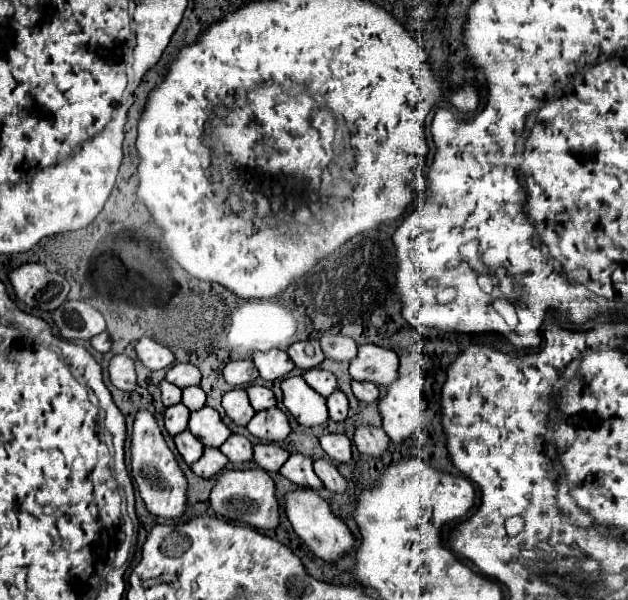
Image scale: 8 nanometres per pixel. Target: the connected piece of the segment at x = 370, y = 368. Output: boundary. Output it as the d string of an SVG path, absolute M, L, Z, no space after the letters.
M360 345L356 359L350 363L350 375L356 381L370 381L374 385L388 387L398 377L398 355L394 351L378 347L378 345Z

